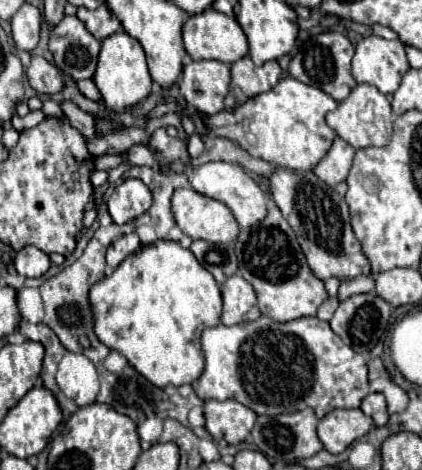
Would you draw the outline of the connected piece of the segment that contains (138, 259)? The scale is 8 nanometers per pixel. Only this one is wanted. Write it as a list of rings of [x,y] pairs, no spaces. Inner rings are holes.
[[[165,239],[139,247],[113,271],[113,275],[91,287],[89,301],[93,303],[95,331],[99,341],[125,355],[127,361],[153,385],[179,387],[193,383],[203,373],[205,361],[200,337],[207,325],[221,323],[221,291],[215,277],[195,259],[189,249]]]

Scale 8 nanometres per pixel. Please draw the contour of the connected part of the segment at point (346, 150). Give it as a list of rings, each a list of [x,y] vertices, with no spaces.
[[[335,137],[331,149],[315,165],[313,173],[321,181],[325,181],[325,183],[329,183],[333,187],[339,181],[345,181],[345,177],[349,175],[349,167],[353,163],[353,155],[355,155],[355,149],[349,143],[345,143],[341,137]]]

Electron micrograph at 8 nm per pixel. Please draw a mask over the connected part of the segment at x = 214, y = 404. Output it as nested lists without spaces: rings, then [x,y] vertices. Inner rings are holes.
[[[211,399],[205,401],[205,419],[207,419],[205,427],[215,441],[225,439],[227,443],[235,445],[247,439],[255,425],[257,415],[235,399],[227,401]]]

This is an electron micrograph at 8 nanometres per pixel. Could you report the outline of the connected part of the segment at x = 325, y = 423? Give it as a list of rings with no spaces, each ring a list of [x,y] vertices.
[[[333,409],[319,421],[317,431],[329,453],[341,453],[371,427],[373,419],[369,419],[361,409]]]

